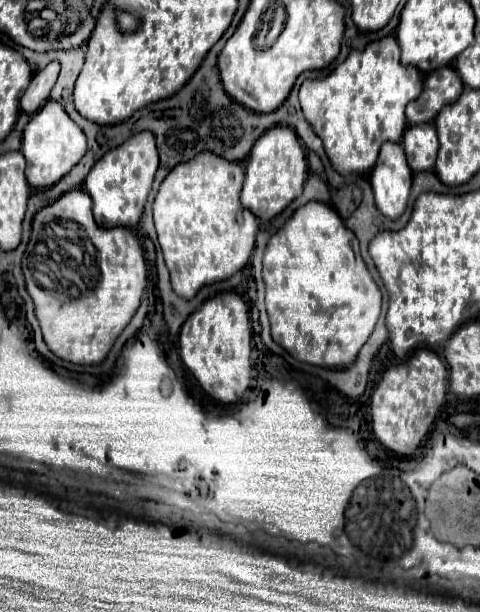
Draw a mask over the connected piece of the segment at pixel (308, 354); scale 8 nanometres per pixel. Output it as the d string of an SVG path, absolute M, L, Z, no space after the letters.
M309 201L285 221L285 225L267 243L263 279L267 287L265 303L271 319L271 337L279 345L283 345L295 359L311 365L341 369L355 361L359 349L369 339L377 323L381 291L363 263L357 235L343 223L331 205L323 201Z

